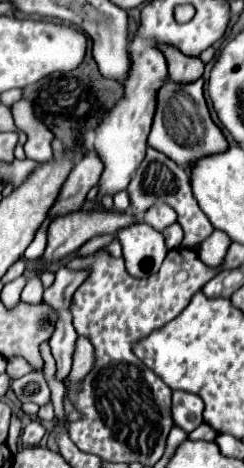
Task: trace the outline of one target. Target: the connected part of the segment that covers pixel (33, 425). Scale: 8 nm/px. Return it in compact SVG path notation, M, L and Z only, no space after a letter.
M33 420L33 422L29 422L29 424L23 428L21 440L23 440L23 444L27 444L27 446L37 446L43 436L45 436L43 424L37 422L37 420Z

